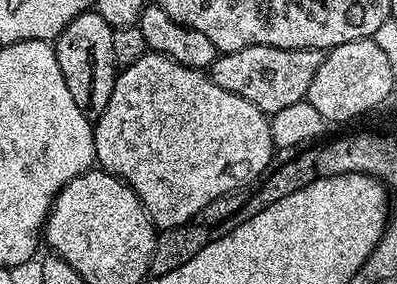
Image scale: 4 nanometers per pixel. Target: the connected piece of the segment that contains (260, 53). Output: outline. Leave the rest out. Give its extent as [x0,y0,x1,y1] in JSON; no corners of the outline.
[208,45,324,114]

